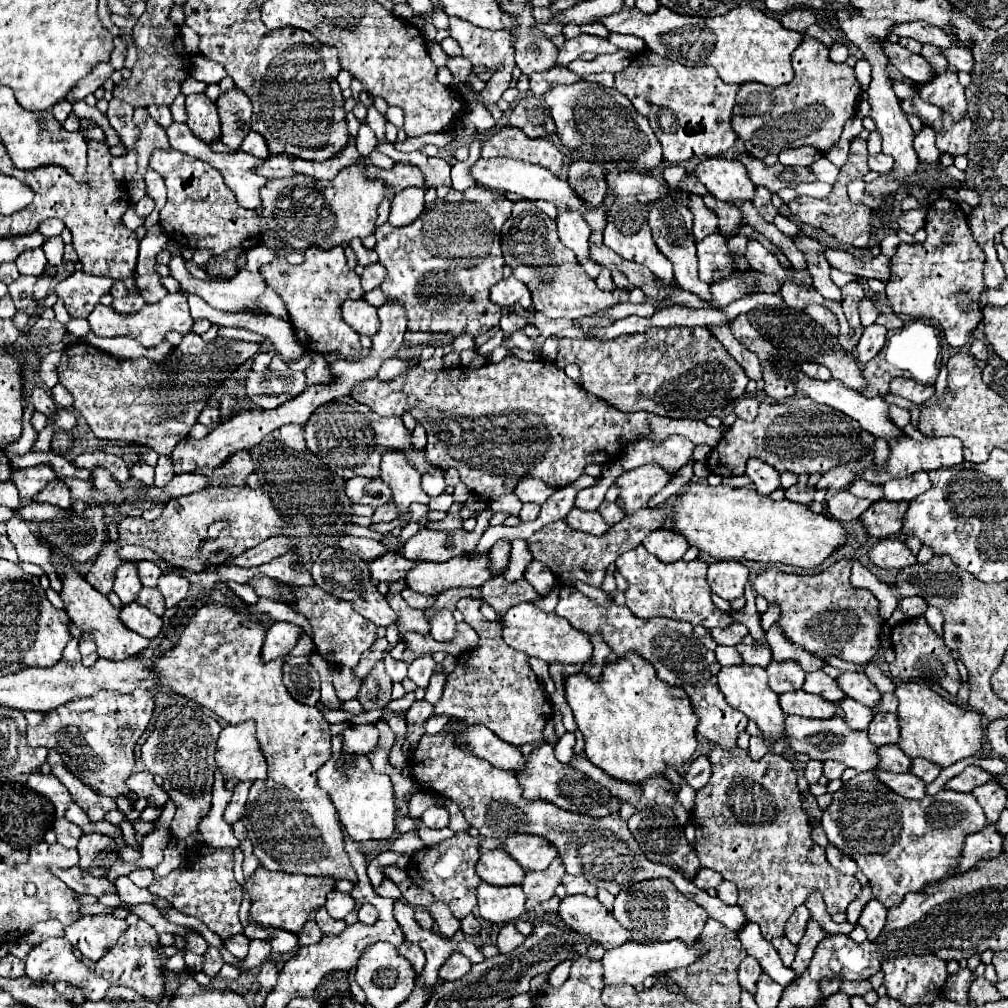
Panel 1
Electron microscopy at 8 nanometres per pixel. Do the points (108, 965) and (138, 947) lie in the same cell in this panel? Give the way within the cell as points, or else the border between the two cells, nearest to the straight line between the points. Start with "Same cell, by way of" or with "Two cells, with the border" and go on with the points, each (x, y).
Same cell, by way of (123, 956)

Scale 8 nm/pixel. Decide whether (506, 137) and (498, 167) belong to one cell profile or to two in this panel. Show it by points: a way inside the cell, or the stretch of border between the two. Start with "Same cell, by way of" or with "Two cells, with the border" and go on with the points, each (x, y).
Two cells, with the border (480, 157), (484, 159), (505, 157), (524, 160), (531, 164), (543, 166), (543, 168), (549, 169), (552, 173), (556, 173)

